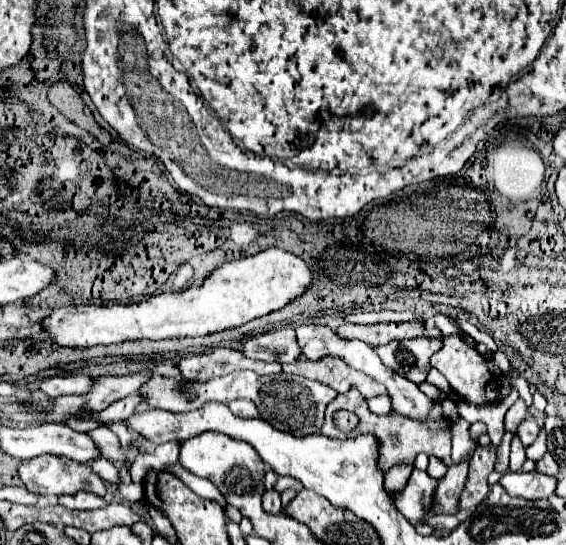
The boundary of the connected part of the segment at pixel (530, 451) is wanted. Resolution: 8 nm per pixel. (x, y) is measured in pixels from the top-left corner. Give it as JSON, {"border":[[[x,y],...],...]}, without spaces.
{"border":[[[542,427],[536,441],[525,449],[526,457],[536,462],[547,452],[546,445],[547,434]]]}

